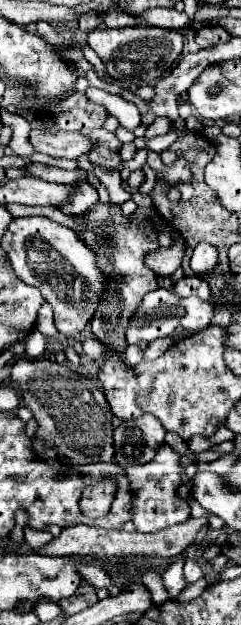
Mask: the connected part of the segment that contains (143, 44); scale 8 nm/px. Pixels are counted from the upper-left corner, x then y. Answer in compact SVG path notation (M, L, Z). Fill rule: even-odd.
M122 27L122 29L94 29L86 41L96 55L106 63L106 71L116 81L132 77L134 85L154 85L158 77L164 77L168 69L176 67L176 61L184 47L184 35L176 29L162 27Z

